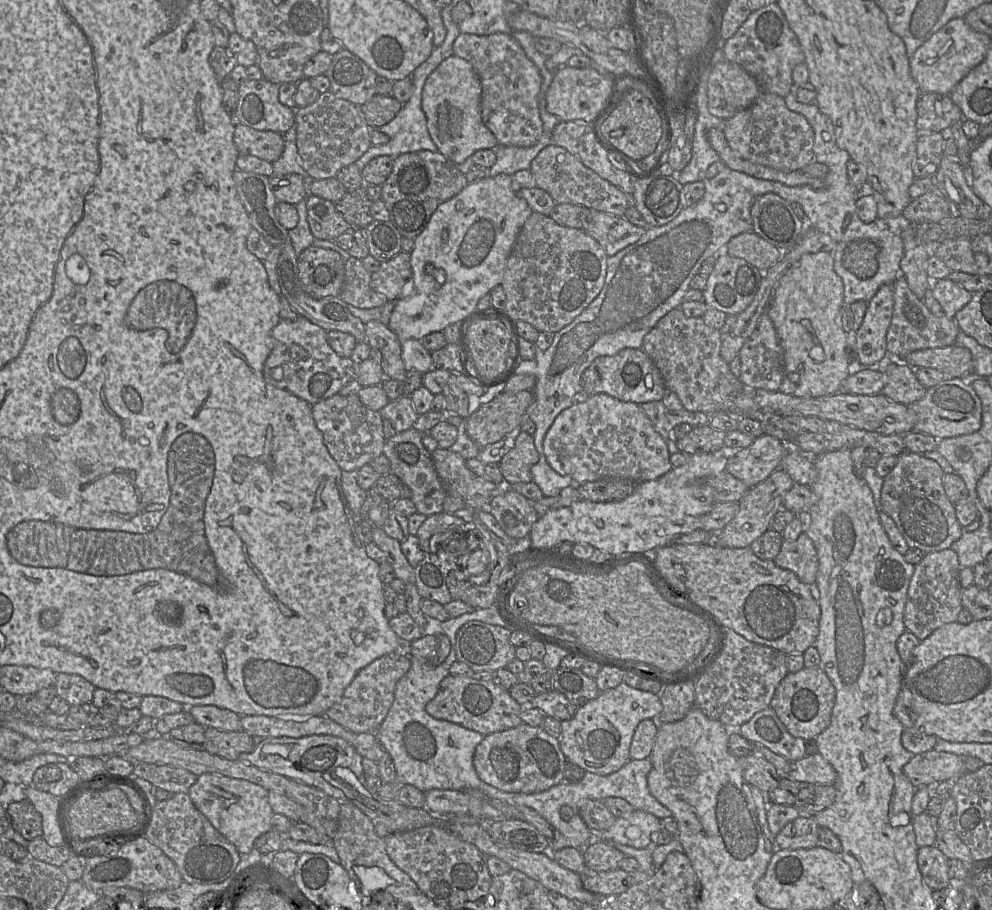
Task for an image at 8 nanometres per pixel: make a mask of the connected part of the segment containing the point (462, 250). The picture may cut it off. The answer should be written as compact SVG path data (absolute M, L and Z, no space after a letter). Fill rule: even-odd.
M498 174L487 176L479 181L468 183L464 189L453 198L441 203L432 214L425 229L414 239L414 248L411 252L411 267L413 282L406 296L396 300L394 311L392 312L388 327L397 335L402 343L407 339L421 340L424 336L435 331L443 331L445 327L452 323L459 322L459 327L465 318L476 308L478 301L493 288L502 284L506 263L513 250L517 236L526 220L533 213L531 207L523 199L517 196L512 189L512 176Z

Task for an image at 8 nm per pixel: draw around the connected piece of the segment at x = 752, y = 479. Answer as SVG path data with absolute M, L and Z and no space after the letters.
M764 434L750 446L731 453L726 471L752 488L780 468L787 451L777 438Z

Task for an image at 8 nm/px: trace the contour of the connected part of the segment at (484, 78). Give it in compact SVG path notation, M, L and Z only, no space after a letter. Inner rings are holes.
M504 33L460 34L453 42L453 55L468 61L481 86L481 117L495 135L499 146L530 147L542 136L539 112L541 75L519 43Z

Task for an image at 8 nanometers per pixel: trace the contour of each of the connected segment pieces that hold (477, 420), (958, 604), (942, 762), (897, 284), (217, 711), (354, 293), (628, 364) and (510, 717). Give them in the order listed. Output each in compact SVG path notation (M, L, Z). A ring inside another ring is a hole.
M523 390L514 394L502 391L490 402L481 404L466 418L467 434L479 448L498 442L521 424L523 416L526 415L527 409L533 401L534 391Z
M952 549L926 554L915 565L910 581L904 610L904 624L920 641L929 637L941 626L957 622L962 609L962 591L959 581L960 567L958 556Z
M933 749L914 755L904 766L903 772L916 789L929 786L931 798L937 784L954 781L959 775L965 774L963 758L965 757Z
M902 275L893 283L893 289L893 313L886 335L886 346L890 356L894 359L903 359L907 354L916 350L947 347L955 343L960 329L954 319L948 318L946 315L933 315L923 300L909 289L907 281Z
M195 705L188 708L195 722L204 727L229 731L243 731L241 717L237 713L214 705Z
M350 256L345 261L345 282L340 293L347 304L358 308L374 308L384 306L388 299L371 287L371 274L361 259Z
M626 348L615 355L596 358L582 374L582 388L590 395L605 393L621 401L641 404L661 401L666 386L659 369L642 349Z
M451 674L441 681L437 694L425 707L435 719L453 722L484 736L519 726L523 723L520 718L522 708L508 690L490 680Z

